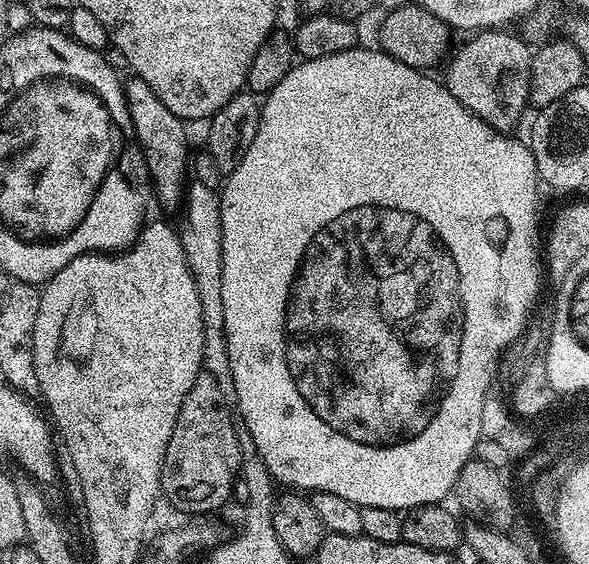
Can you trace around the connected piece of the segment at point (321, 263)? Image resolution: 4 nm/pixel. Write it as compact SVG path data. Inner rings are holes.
M353 48L346 52L338 52L321 58L310 58L293 66L286 80L275 86L262 102L258 132L254 136L254 144L242 156L242 164L227 175L222 189L219 191L220 211L222 212L222 312L224 313L224 335L230 356L230 372L234 376L236 404L239 417L243 418L250 436L254 440L254 448L258 452L262 466L265 466L282 485L296 492L321 492L342 496L342 500L350 500L358 507L373 506L397 512L407 512L418 506L430 506L445 501L447 494L456 489L456 481L462 468L476 453L476 443L482 437L480 425L484 422L484 397L488 394L488 385L496 374L496 361L504 354L500 346L513 345L516 337L524 330L524 321L528 318L528 309L540 290L540 274L542 278L542 258L536 255L536 161L531 149L524 146L518 139L507 133L496 130L468 110L448 91L443 81L432 79L431 73L415 70L398 60L394 60L379 48L360 50ZM492 214L504 214L508 222L512 222L512 250L508 254L496 254L488 242L484 242L484 218L492 218Z

